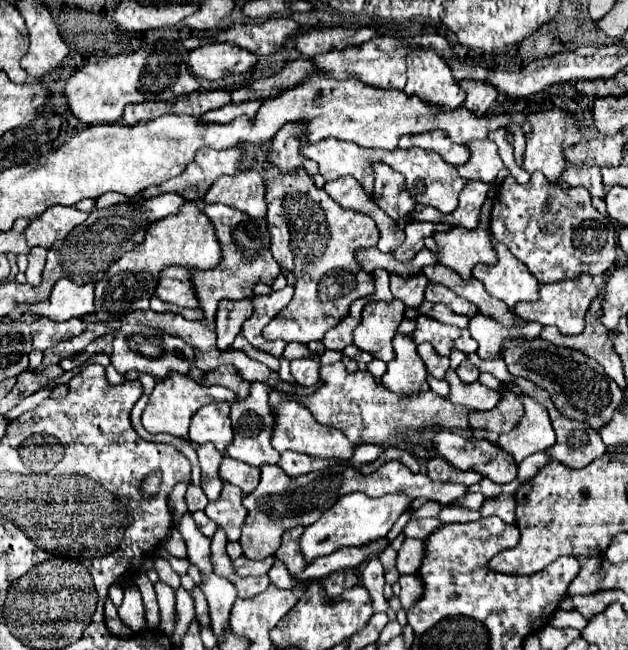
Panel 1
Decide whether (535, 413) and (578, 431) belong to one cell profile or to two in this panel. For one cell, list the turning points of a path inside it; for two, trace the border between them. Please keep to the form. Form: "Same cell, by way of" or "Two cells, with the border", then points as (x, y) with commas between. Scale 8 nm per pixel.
Two cells, with the border (522, 396), (531, 397), (531, 400), (543, 405), (548, 412), (557, 437), (555, 445), (550, 447), (548, 451)

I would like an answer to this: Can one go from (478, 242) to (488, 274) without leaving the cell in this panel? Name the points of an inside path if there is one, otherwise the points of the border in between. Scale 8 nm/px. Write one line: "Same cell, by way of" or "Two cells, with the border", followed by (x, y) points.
Two cells, with the border (473, 276), (472, 269), (478, 263), (487, 263), (490, 265), (497, 263), (496, 250), (493, 248), (490, 239), (490, 233)

